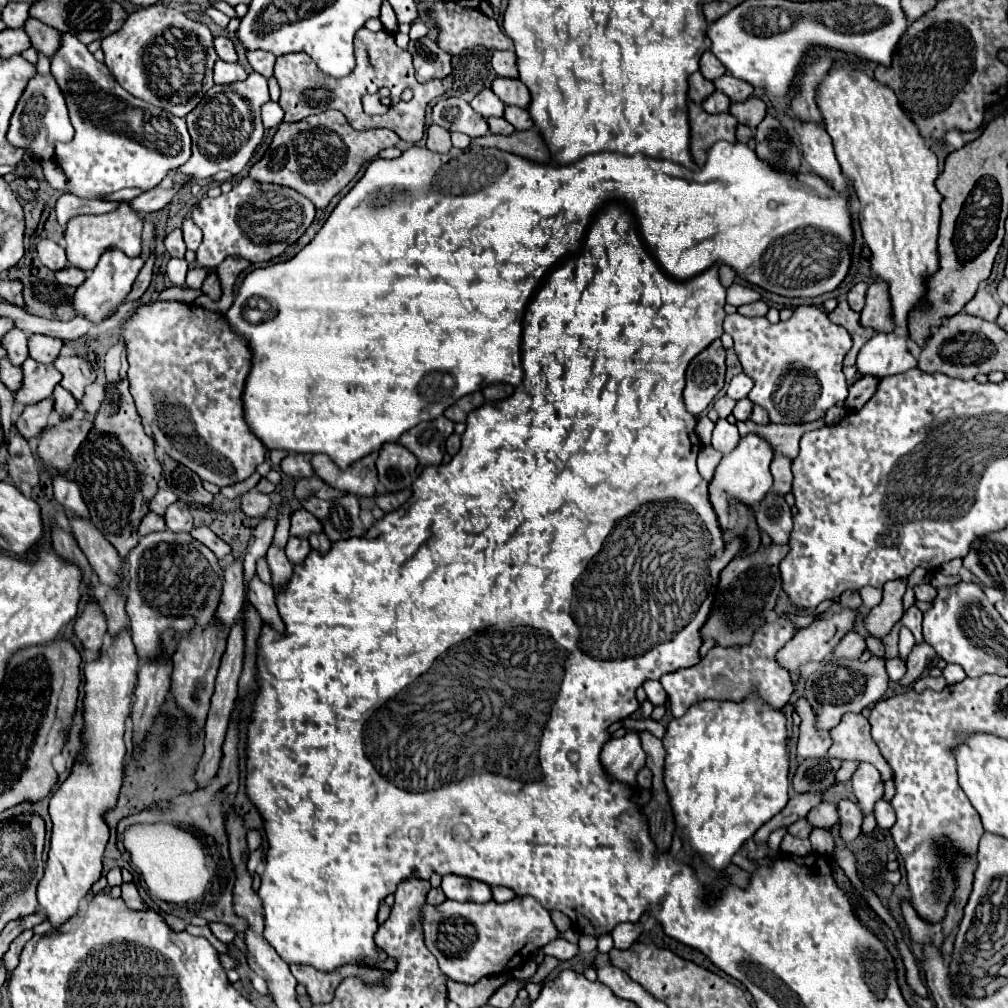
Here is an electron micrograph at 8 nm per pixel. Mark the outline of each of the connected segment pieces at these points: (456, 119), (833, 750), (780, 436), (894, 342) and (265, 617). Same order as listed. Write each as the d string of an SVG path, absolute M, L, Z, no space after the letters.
M450 97L450 99L440 99L432 107L432 121L448 131L460 131L466 133L468 137L480 137L488 133L486 119L478 115L464 99L460 97Z
M846 713L842 721L830 731L832 747L828 749L828 757L834 759L850 759L850 761L868 761L878 771L882 781L892 779L892 769L880 755L876 743L870 737L870 723L862 713Z
M750 419L748 421L738 421L736 423L740 437L756 433L758 437L762 437L764 441L770 443L770 447L774 449L774 455L786 455L790 459L794 459L798 455L798 441L804 433L812 431L812 429L820 429L824 427L824 421L816 421L816 423L802 423L802 425L776 425L776 423L768 423L768 425L756 425Z
M876 333L860 349L856 369L860 375L870 375L876 379L906 373L918 365L914 355L908 351L906 337L898 333Z
M254 577L250 581L248 599L254 605L254 609L258 611L258 615L262 617L262 623L270 625L278 633L284 633L284 621L280 619L280 613L276 607L276 593L274 593L272 585L264 585L264 583L260 583L258 577Z

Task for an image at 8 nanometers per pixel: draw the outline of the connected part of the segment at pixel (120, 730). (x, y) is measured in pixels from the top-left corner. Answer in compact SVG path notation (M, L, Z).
M130 631L120 633L112 645L96 659L86 663L84 675L84 727L82 727L82 749L72 765L72 771L68 779L58 787L58 791L50 799L50 817L52 817L52 841L50 841L50 853L46 863L46 873L42 881L38 883L38 909L46 913L48 923L58 929L62 923L66 923L76 911L80 899L86 897L92 883L100 879L102 873L102 855L108 843L108 825L104 815L112 811L118 803L118 793L122 787L124 777L124 727L126 717L130 715L130 697L136 687L136 667L138 667L138 655L134 649L134 643L130 639Z

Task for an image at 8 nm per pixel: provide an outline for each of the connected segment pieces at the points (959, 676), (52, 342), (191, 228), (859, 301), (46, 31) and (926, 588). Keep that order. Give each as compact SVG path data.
M948 663L948 665L942 669L942 675L944 675L944 679L946 679L948 685L954 685L954 683L960 683L962 679L966 679L964 669L962 669L960 665L956 665L956 663Z
M30 335L28 337L28 353L38 363L52 363L58 357L58 351L62 349L64 341L54 339L48 335Z
M186 219L184 225L182 225L182 233L184 233L184 241L186 241L186 247L196 251L198 245L202 243L202 231L194 225L192 219Z
M856 283L856 285L848 291L848 303L850 303L850 307L852 307L854 311L858 311L858 313L860 313L862 307L864 307L866 289L868 289L866 283Z
M28 19L24 25L26 35L30 37L30 43L36 51L44 53L46 57L52 57L56 53L56 47L60 45L60 33L36 19Z
M922 583L922 585L916 585L916 599L918 601L934 601L936 599L936 587L932 587L930 583Z

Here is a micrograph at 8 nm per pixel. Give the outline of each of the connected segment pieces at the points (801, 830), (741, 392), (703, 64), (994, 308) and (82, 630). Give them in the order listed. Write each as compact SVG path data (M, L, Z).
M800 819L800 821L796 821L796 823L792 823L792 825L788 827L788 833L790 833L790 835L802 837L802 839L806 839L806 837L810 835L810 831L812 831L812 827L808 827L808 821L806 821L806 819Z
M740 373L740 375L736 375L736 377L730 381L730 387L728 387L726 395L728 395L730 399L734 399L734 401L740 401L740 399L748 397L748 393L752 391L752 387L754 387L752 379L750 379L748 375Z
M706 51L706 53L702 55L702 59L700 59L700 73L702 73L706 79L714 81L714 79L718 79L718 77L722 77L722 75L726 73L726 67L718 61L718 57L716 57L712 51Z
M978 289L976 295L964 305L964 311L968 315L974 315L974 317L980 317L984 321L994 321L998 317L998 311L1000 311L1000 303L994 301L994 297L984 291L984 289Z
M90 603L86 611L76 619L74 635L80 639L82 647L92 651L94 655L100 655L100 649L104 645L104 635L106 635L106 621L102 609L96 603Z

